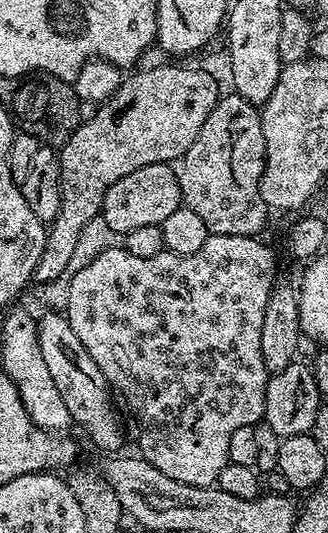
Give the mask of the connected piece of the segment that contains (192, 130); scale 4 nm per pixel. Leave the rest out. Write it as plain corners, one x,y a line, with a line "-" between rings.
168,63
151,71
138,70
132,77
124,76
119,89
107,101
98,106
99,109
91,118
80,120
73,135
58,150
61,163
61,207
57,215
50,221
47,230
45,251
41,251
41,259
37,259
34,280
55,281
67,273
69,258
77,247
77,239
81,231
94,217
100,216
105,203
105,191
117,183
125,175
138,171
140,167
149,167
149,163
175,163
193,147
193,139
201,135
201,126
209,119
209,111
221,96
219,85
211,73
203,69
186,69
183,63

